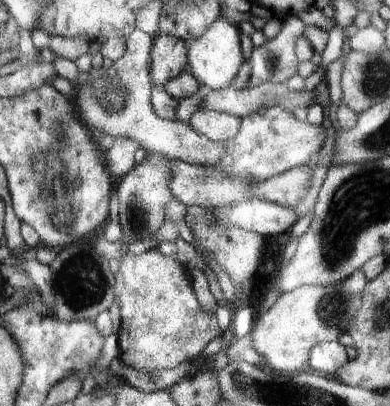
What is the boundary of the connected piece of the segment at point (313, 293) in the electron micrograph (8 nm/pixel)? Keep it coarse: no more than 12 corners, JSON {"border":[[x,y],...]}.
{"border":[[328,287],[281,292],[253,344],[268,368],[292,374],[336,340],[318,306]]}

